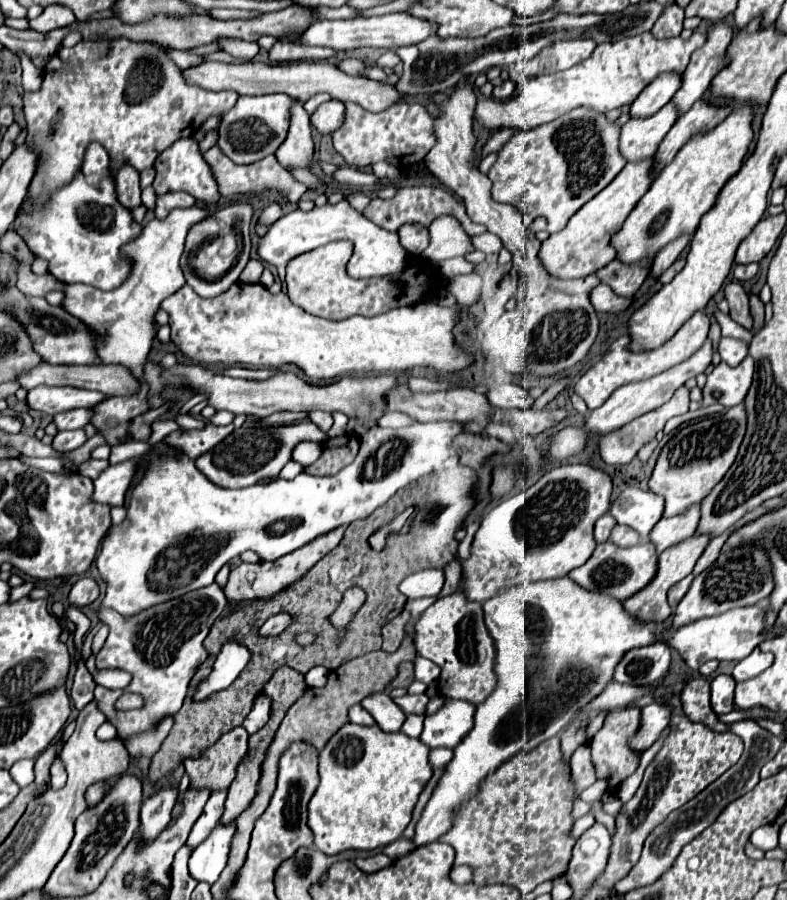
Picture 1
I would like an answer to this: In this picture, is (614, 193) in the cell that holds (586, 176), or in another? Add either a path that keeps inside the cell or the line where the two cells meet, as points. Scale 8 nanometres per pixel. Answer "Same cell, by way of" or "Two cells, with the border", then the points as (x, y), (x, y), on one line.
Two cells, with the border (550, 234), (558, 233), (558, 231), (564, 229), (570, 217), (610, 185), (629, 162)

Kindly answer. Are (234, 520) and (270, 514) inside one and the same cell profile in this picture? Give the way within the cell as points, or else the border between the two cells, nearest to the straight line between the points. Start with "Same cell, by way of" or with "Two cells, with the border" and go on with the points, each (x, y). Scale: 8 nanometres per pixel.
Same cell, by way of (253, 508)

